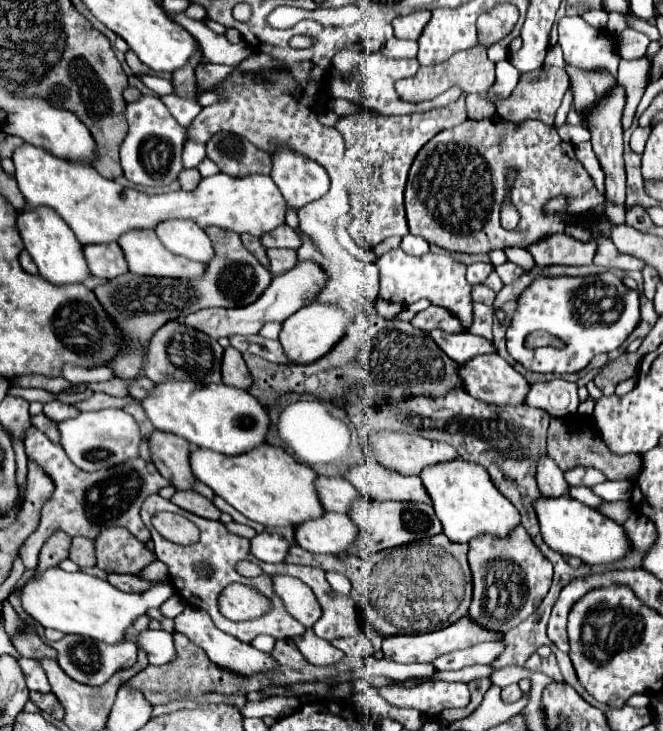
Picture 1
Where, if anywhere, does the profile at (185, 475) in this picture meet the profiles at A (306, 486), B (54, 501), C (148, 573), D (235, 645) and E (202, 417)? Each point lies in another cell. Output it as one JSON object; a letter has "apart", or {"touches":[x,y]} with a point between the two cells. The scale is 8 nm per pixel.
{"A":{"touches":[190,465]},"B":{"touches":[161,473]},"C":"apart","D":"apart","E":{"touches":[175,434]}}

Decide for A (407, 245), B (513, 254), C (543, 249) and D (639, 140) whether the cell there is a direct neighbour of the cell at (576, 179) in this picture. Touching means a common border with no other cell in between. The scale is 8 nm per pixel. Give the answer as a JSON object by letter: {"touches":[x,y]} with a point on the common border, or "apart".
{"A":{"touches":[421,236]},"B":{"touches":[514,246]},"C":{"touches":[544,237]},"D":"apart"}

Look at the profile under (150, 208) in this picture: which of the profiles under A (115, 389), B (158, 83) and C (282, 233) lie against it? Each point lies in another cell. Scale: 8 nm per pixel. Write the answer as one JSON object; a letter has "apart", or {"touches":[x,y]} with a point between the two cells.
{"A":"apart","B":"apart","C":{"touches":[272,230]}}

